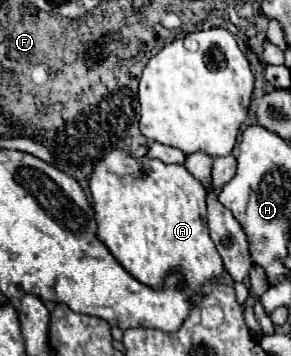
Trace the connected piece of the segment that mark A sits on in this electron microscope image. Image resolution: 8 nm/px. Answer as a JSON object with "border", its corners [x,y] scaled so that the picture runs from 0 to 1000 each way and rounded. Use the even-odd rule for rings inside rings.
{"border":[[[392,419],[323,469],[309,542],[337,671],[399,733],[495,801],[550,806],[612,744],[639,784],[632,795],[674,817],[701,784],[735,784],[770,761],[708,638],[708,531],[639,469],[570,463],[522,441],[474,447],[440,424]],[[481,469],[515,469],[515,486],[474,497],[488,486]]]}

